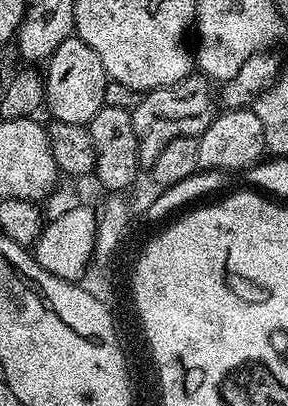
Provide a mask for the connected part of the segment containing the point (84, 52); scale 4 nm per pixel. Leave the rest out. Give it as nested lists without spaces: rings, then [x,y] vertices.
[[[77,35],[65,39],[57,51],[53,51],[45,62],[45,80],[43,82],[46,112],[49,111],[54,120],[74,125],[87,125],[103,109],[105,99],[105,83],[107,72],[97,59],[97,51],[89,47]]]

